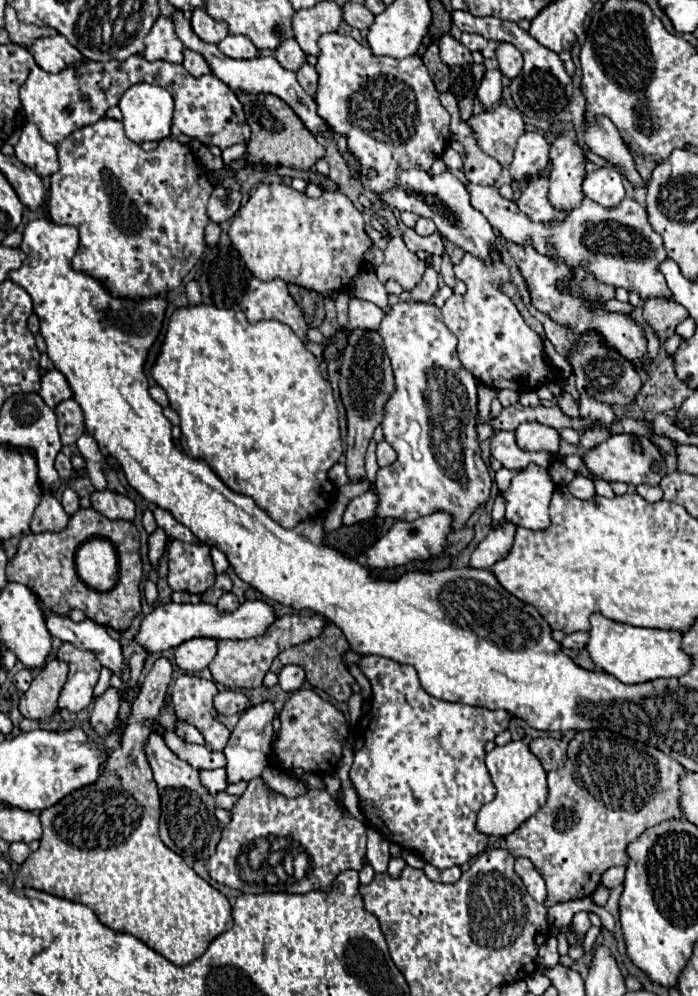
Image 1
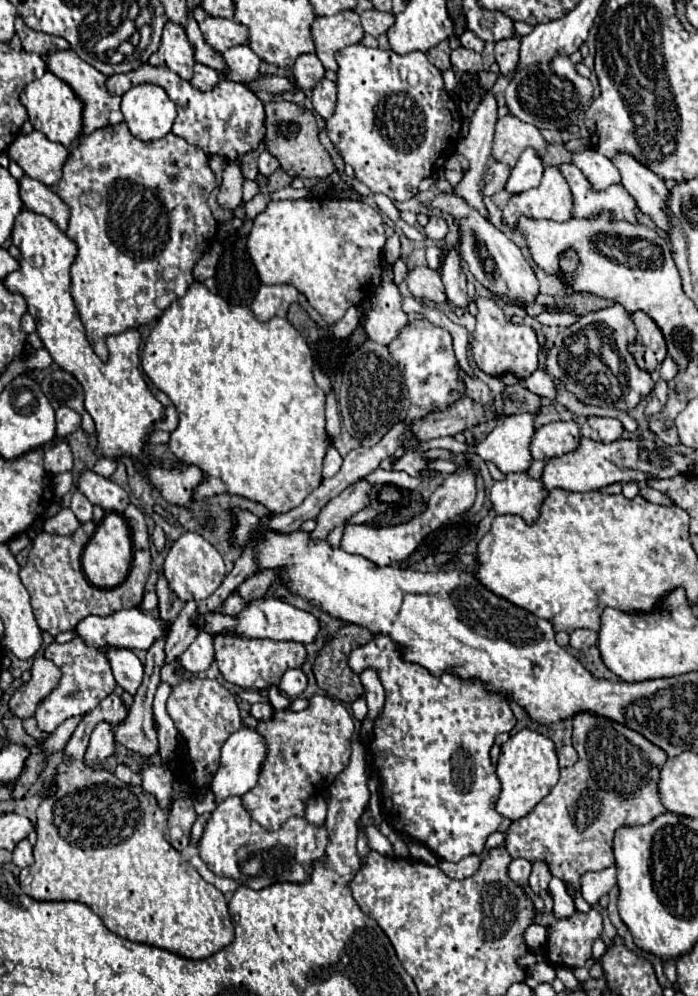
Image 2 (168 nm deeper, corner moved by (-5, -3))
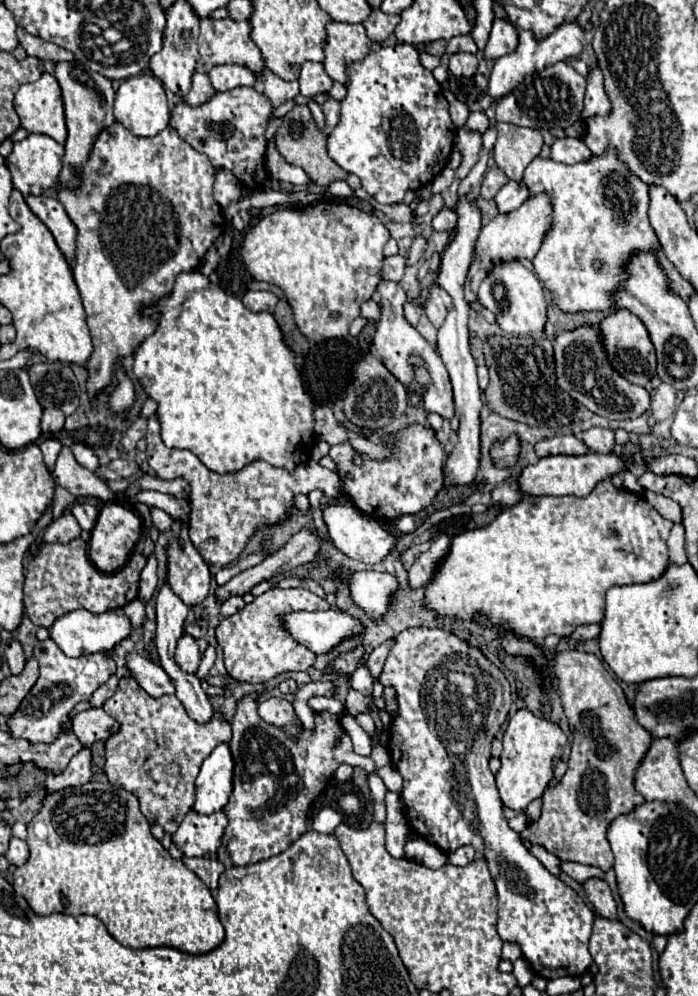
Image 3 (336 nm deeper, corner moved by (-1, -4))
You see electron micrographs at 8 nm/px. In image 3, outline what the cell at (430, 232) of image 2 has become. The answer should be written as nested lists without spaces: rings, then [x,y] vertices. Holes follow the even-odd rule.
[[[451,208],[439,210],[439,214],[433,218],[433,228],[435,230],[453,230],[457,226],[457,212]]]

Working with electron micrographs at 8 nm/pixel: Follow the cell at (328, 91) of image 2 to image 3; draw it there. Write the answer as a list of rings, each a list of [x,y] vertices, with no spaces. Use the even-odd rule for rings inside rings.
[[[329,98],[323,102],[323,114],[325,114],[325,124],[327,124],[327,130],[333,130],[339,122],[339,116],[341,116],[341,102],[335,100],[335,98]]]

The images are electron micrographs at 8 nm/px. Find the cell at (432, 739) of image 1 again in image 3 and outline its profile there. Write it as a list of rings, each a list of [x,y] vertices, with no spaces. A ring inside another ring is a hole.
[[[409,628],[395,636],[397,644],[381,672],[381,684],[395,686],[399,714],[391,726],[391,740],[387,750],[393,766],[403,776],[403,800],[409,828],[443,852],[451,854],[459,846],[469,844],[485,856],[499,894],[497,932],[503,942],[519,946],[531,970],[545,978],[581,976],[593,964],[589,954],[589,936],[595,912],[583,898],[553,876],[529,850],[523,846],[517,832],[513,832],[503,814],[503,802],[495,788],[495,776],[489,770],[491,742],[507,718],[511,706],[511,692],[505,674],[489,662],[479,648],[471,648],[453,632],[441,628]]]

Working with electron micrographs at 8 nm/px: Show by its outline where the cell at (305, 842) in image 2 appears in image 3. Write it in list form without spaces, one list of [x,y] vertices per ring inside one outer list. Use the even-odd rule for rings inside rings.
[[[221,810],[209,816],[187,812],[179,828],[171,834],[171,840],[185,856],[217,858],[217,848],[221,846],[221,832],[225,832],[225,824],[227,816]]]

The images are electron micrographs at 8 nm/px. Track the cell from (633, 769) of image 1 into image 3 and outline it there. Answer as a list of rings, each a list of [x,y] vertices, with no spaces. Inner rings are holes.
[[[563,650],[553,656],[551,664],[559,680],[557,688],[561,692],[565,716],[571,728],[575,728],[573,748],[565,776],[555,788],[543,794],[541,818],[531,822],[521,832],[521,838],[541,844],[559,860],[573,860],[609,870],[613,866],[613,852],[605,832],[617,816],[631,812],[643,802],[643,796],[633,788],[633,772],[653,736],[637,722],[623,688],[597,656],[579,650]]]

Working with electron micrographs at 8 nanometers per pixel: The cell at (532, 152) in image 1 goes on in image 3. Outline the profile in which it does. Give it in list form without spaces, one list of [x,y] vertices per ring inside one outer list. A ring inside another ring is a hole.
[[[509,180],[495,196],[497,210],[499,210],[499,214],[509,214],[509,212],[517,210],[527,198],[529,198],[529,194],[525,192],[525,188],[521,188],[519,182]]]

